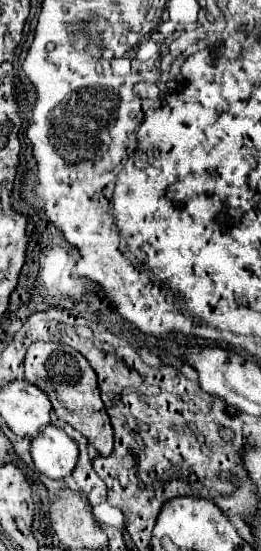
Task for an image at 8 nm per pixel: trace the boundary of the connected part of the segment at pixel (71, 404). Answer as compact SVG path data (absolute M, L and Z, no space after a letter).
M35 342L25 354L23 370L25 380L39 386L49 396L57 418L65 420L75 430L79 430L89 440L89 444L93 444L99 450L101 456L109 456L113 452L113 426L97 388L97 374L91 368L91 364L83 358L83 354L79 354L67 344Z

